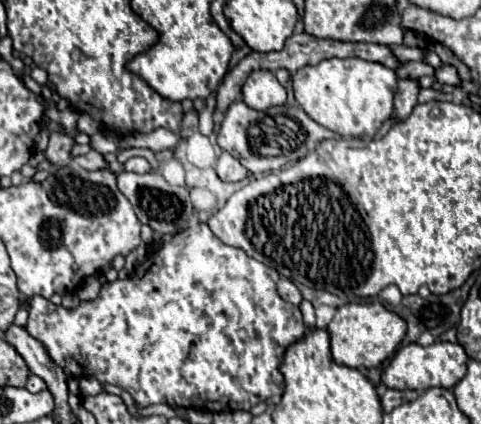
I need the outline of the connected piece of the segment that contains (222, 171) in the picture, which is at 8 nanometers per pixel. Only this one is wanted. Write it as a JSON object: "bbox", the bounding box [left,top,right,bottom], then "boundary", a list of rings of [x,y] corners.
{"bbox":[216,151,248,181],"boundary":[[[222,151],[218,163],[216,163],[216,173],[222,181],[242,181],[248,177],[248,169],[240,165],[240,161],[236,161],[230,153]]]}

